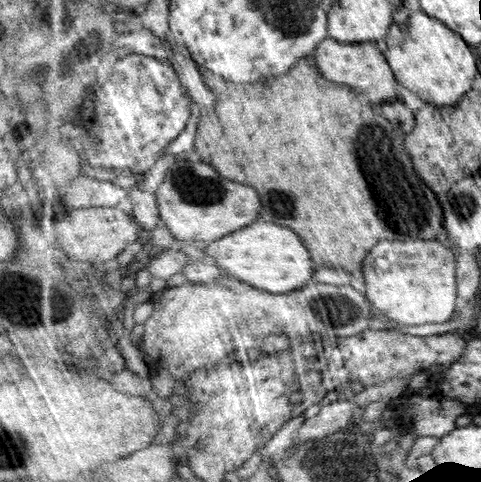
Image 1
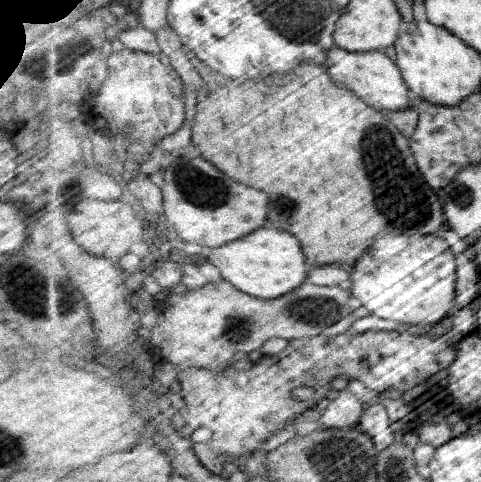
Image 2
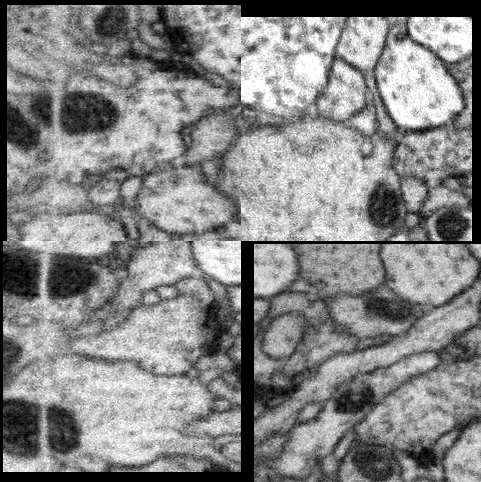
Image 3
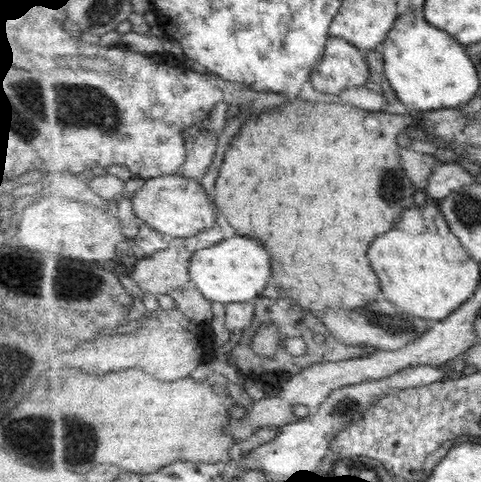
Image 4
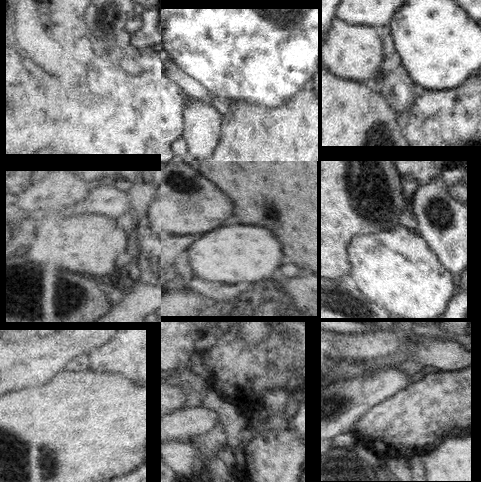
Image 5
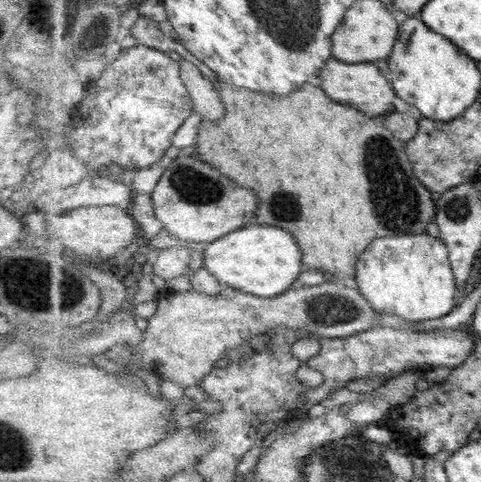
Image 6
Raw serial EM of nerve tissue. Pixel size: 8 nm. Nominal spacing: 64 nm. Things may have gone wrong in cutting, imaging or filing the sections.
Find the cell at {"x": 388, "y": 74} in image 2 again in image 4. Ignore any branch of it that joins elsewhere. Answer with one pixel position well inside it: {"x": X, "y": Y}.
{"x": 344, "y": 66}

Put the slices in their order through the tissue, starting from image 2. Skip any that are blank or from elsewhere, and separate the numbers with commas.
2, 1, 6, 5, 3, 4

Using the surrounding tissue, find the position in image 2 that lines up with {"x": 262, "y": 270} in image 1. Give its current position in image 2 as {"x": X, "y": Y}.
{"x": 254, "y": 278}

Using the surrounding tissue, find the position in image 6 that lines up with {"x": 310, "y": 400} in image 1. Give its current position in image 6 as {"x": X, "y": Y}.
{"x": 316, "y": 398}

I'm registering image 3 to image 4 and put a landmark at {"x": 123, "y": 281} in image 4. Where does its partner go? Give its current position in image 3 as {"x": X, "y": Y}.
{"x": 120, "y": 274}

